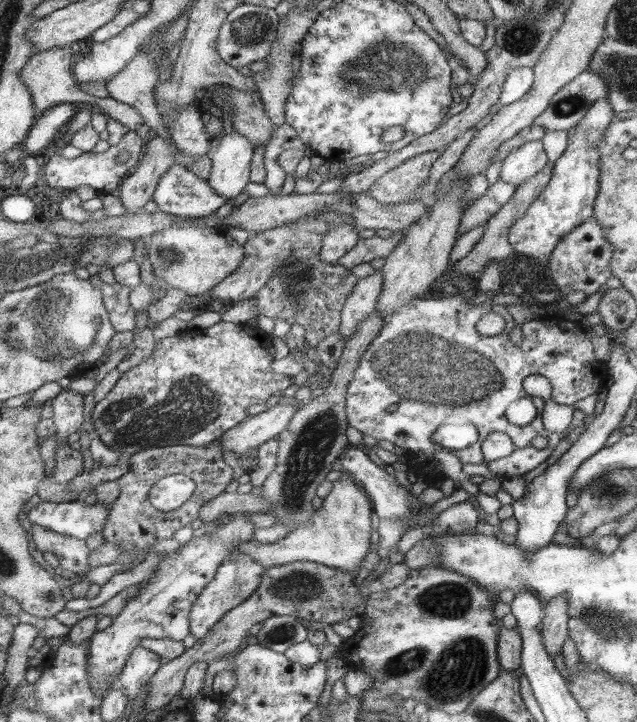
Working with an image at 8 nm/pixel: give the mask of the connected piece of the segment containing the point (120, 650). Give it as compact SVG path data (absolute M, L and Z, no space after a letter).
M238 514L228 524L220 525L218 528L213 528L211 535L203 535L201 538L190 540L188 544L177 550L176 553L166 554L166 557L158 563L155 573L146 580L145 589L141 590L138 597L134 597L131 601L126 603L126 606L121 610L120 614L116 616L111 626L106 630L99 631L91 636L89 642L89 649L87 654L87 673L91 678L91 688L97 694L109 694L109 682L115 674L119 674L126 667L132 653L139 646L141 638L170 638L172 640L184 640L186 636L192 634L190 632L190 611L197 602L202 591L209 586L210 582L216 577L217 571L221 565L225 563L228 557L231 556L232 550L246 542L246 540L254 540L254 531L256 527L248 521L248 516Z

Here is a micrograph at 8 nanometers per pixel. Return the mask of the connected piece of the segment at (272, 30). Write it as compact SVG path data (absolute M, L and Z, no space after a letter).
M240 4L233 12L230 12L218 36L217 49L222 60L236 70L249 67L254 62L266 61L270 48L273 48L274 40L278 38L280 24L282 24L282 12L278 12L278 8Z

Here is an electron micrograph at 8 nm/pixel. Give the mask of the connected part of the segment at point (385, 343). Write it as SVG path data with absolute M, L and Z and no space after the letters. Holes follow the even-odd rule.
M444 293L441 296L414 298L406 306L388 316L387 325L382 327L378 336L368 345L366 352L360 359L353 379L348 383L345 396L347 423L363 434L376 438L376 440L388 440L388 442L406 449L405 456L416 456L420 462L418 467L422 470L437 472L440 472L440 470L435 468L438 463L438 460L434 458L435 450L451 452L459 458L463 465L484 464L482 442L492 432L502 432L512 439L515 449L504 458L486 462L486 466L493 475L497 475L501 479L524 476L540 466L542 462L546 462L556 445L571 432L574 432L574 428L578 428L584 420L584 412L575 409L572 424L569 428L562 434L554 434L546 430L542 424L541 414L545 400L539 396L532 396L538 416L528 426L510 424L505 417L506 409L515 400L526 398L529 395L523 387L524 378L531 374L545 376L551 384L551 399L558 404L573 406L574 402L578 402L586 396L592 396L602 388L602 384L608 380L607 366L602 366L602 362L596 360L594 346L588 338L584 340L582 332L574 334L574 332L560 328L560 326L548 326L546 322L542 322L542 319L520 324L520 330L523 332L522 344L520 346L514 345L508 338L508 334L512 332L512 328L516 324L506 306L494 305L490 300L474 306L470 303L472 297L473 294L471 293L459 295ZM489 312L501 314L506 321L504 332L498 334L498 336L482 336L476 330L476 323ZM390 404L398 404L398 409L394 413L386 411L386 407ZM464 423L473 424L479 434L479 439L471 447L454 450L443 448L443 446L438 446L434 442L434 434L442 425ZM536 436L546 437L548 446L544 449L533 447L532 438L536 438Z

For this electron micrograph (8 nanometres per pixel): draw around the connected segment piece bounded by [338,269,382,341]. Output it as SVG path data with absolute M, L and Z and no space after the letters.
M376 269L373 276L362 278L354 285L341 310L339 333L346 341L356 332L363 320L366 320L375 307L382 290L382 271Z

